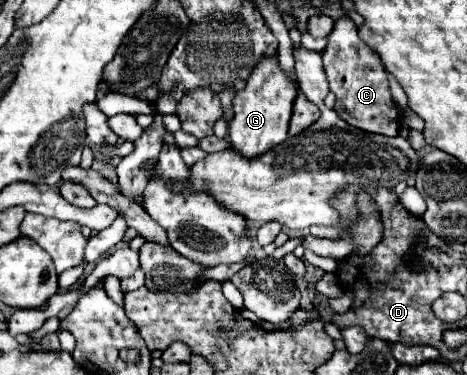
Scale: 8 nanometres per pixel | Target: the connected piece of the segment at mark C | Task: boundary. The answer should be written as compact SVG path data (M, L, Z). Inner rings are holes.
M340 16L334 30L328 36L328 46L322 54L324 70L330 82L330 90L336 94L336 112L350 126L384 134L398 136L400 132L400 108L394 104L388 84L388 74L380 64L380 58L358 38L358 28L348 16Z

